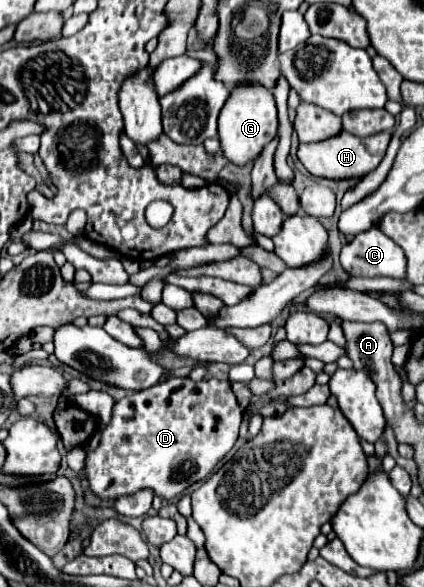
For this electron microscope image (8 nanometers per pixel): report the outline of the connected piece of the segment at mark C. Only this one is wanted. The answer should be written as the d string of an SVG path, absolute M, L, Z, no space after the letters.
M377 226L359 236L357 242L353 238L341 250L341 266L349 276L405 278L405 254L391 238Z

